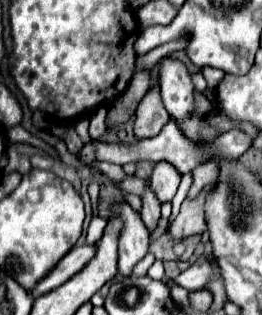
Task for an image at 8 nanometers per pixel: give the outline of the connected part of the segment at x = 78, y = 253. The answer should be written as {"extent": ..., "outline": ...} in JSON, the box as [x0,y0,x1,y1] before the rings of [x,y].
{"extent":[32,246,96,298],"outline":[[[74,246],[60,262],[56,268],[52,268],[52,272],[48,272],[48,276],[44,280],[40,280],[32,290],[32,298],[38,298],[46,292],[50,292],[52,288],[64,284],[68,278],[72,278],[86,262],[88,258],[92,258],[96,246]]]}

